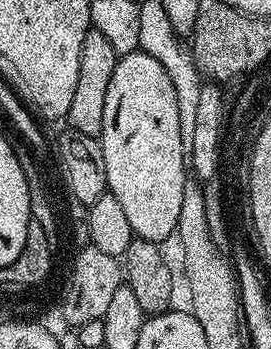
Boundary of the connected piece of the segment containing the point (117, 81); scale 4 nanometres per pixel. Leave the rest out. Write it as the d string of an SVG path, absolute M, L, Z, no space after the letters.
M134 51L116 62L113 77L109 81L109 93L105 93L105 121L101 142L105 153L107 190L113 197L117 197L131 226L132 236L160 245L171 233L179 230L181 201L185 185L189 182L189 163L181 141L173 84L161 62L149 53Z

